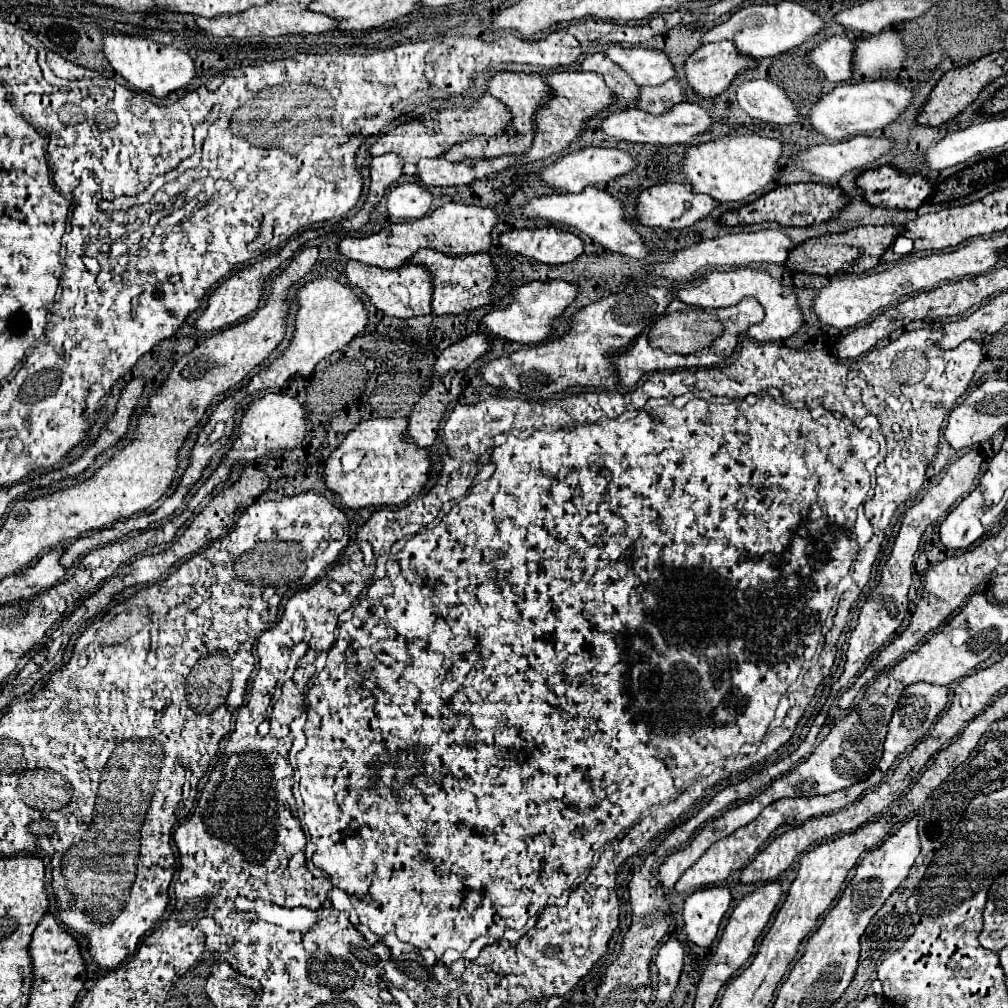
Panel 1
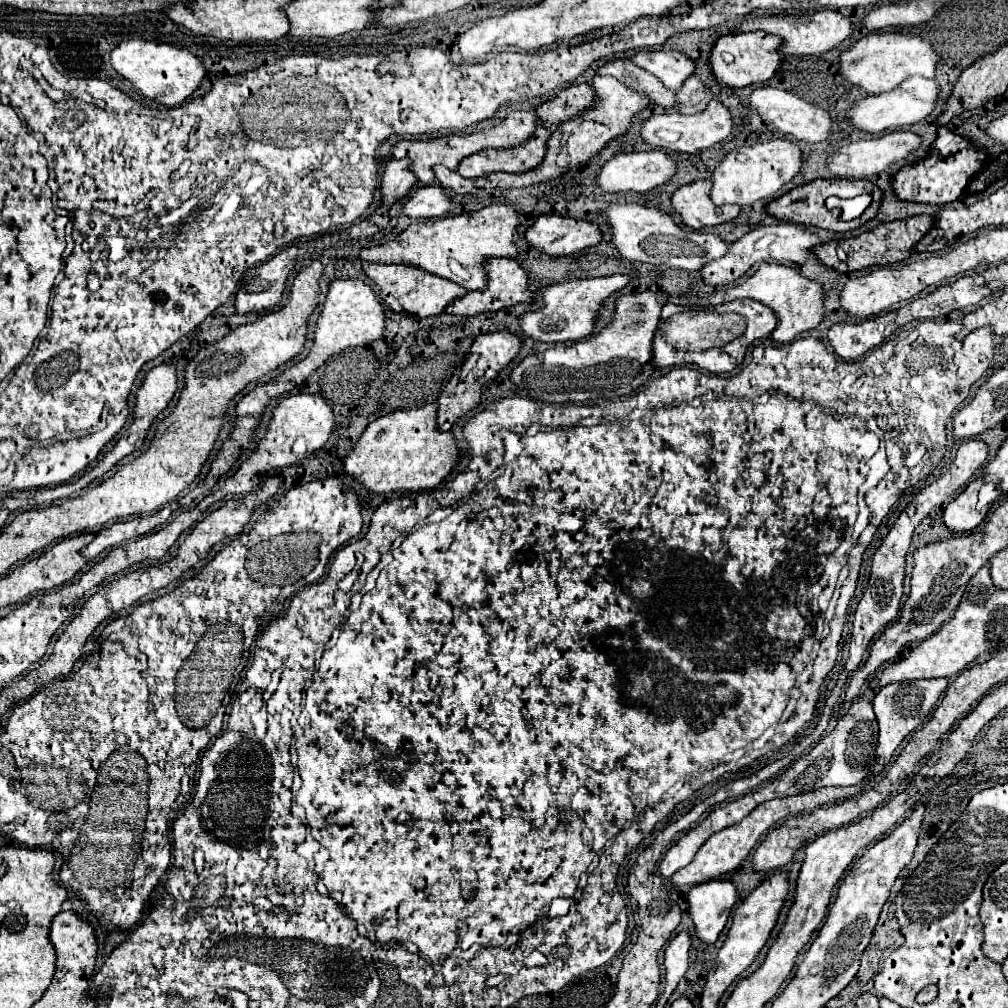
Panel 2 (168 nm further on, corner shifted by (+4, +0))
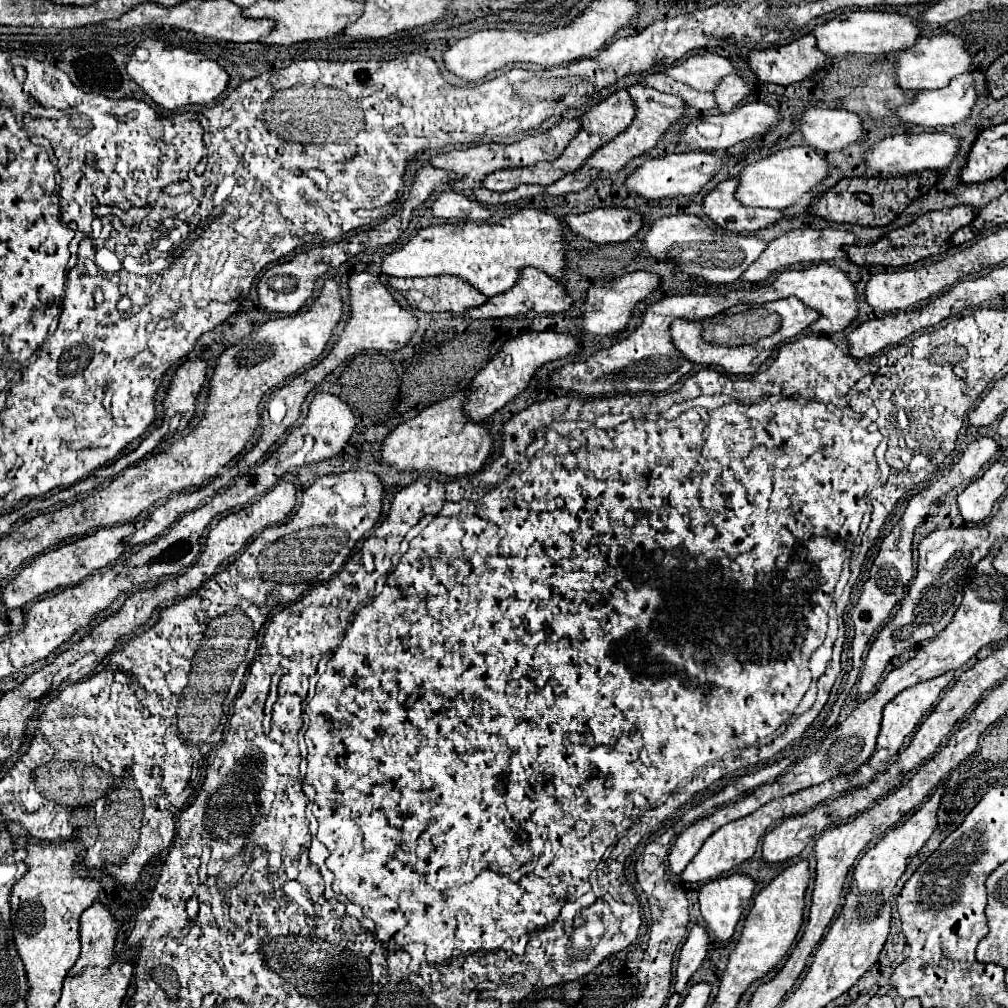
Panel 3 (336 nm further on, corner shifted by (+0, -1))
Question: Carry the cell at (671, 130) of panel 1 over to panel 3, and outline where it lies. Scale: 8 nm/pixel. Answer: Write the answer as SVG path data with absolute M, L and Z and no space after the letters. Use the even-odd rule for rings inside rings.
M745 103L741 107L735 107L727 115L713 115L713 117L701 117L697 121L691 121L689 127L681 133L683 143L687 143L691 149L699 151L719 151L727 149L735 143L753 139L753 137L763 137L767 135L777 123L781 121L781 115L777 109L765 105L765 103Z

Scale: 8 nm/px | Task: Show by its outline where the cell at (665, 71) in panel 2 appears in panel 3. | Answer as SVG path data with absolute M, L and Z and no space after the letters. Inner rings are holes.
M705 53L705 55L695 55L679 65L673 65L665 69L665 73L681 83L691 85L697 91L713 91L717 83L729 73L735 71L735 65L717 53Z

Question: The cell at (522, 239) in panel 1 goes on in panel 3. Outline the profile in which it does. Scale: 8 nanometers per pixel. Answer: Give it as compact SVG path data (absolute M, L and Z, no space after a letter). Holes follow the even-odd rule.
M603 207L603 209L595 209L589 213L581 213L581 215L567 215L565 223L571 227L573 233L593 243L621 243L633 237L643 227L643 215L631 209L625 209L625 207Z

